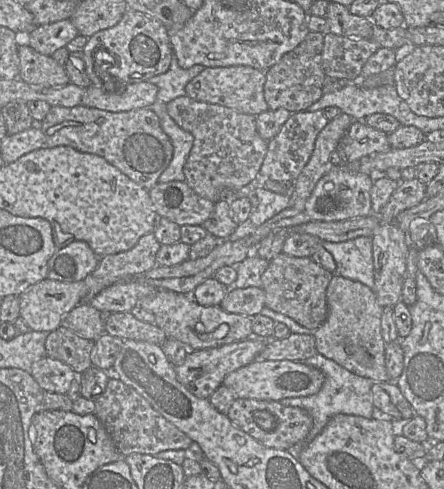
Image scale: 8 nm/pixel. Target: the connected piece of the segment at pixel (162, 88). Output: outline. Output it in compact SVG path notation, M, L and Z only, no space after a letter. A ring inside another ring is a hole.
M173 53L169 70L147 81L157 86L157 101L167 104L177 97L187 95L186 85L204 69L203 65L193 65L188 69L181 68Z

